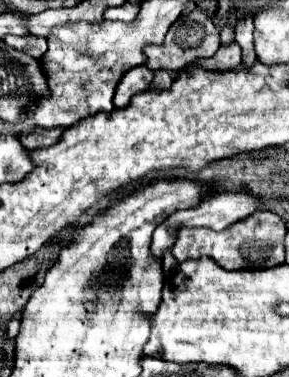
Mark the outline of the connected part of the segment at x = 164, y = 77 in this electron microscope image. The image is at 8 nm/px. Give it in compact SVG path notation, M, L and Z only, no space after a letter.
M163 71L155 75L151 87L155 90L167 90L171 87L172 81L170 74L167 71Z

